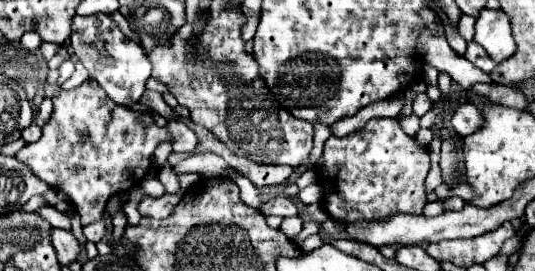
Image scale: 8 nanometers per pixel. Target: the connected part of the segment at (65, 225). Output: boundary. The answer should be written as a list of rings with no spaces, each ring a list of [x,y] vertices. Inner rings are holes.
[[[47,206],[47,208],[39,208],[37,212],[39,212],[39,214],[43,214],[43,216],[51,222],[51,226],[53,226],[53,228],[71,230],[71,220],[69,220],[69,216],[67,216],[65,212],[59,212],[59,210],[51,208],[51,206]]]

